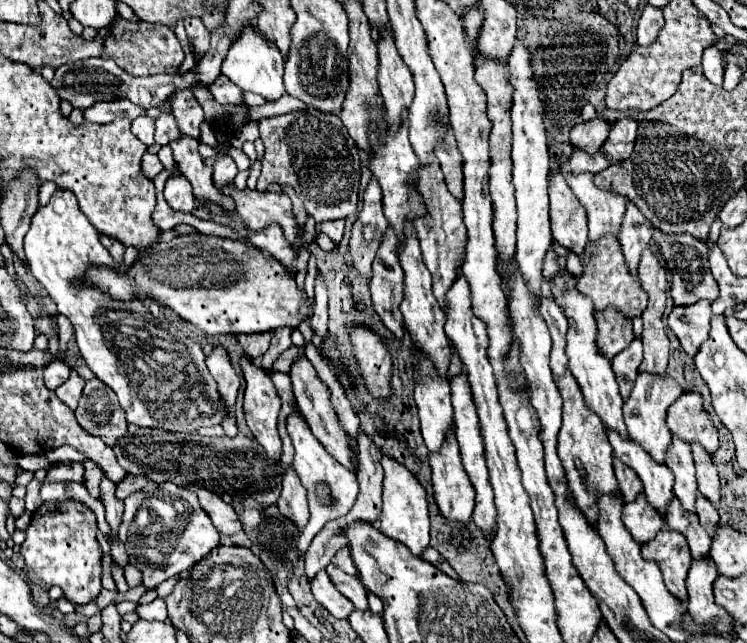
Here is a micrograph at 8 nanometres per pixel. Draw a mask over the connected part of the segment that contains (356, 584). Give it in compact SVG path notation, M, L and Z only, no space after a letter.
M332 563L326 567L326 571L328 571L334 587L336 587L344 597L348 597L348 599L354 603L356 609L368 609L366 589L364 589L364 585L362 585L362 581L360 581L358 577L352 577L352 575L344 573L342 569L338 569L338 567L332 565Z

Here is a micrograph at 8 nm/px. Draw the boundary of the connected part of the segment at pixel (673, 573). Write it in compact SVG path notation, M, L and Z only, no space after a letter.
M672 529L660 531L652 541L642 545L642 557L658 563L664 583L674 597L678 597L680 601L688 599L684 579L688 575L692 557L684 535Z

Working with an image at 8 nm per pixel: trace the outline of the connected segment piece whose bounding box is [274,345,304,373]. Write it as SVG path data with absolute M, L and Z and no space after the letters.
M290 347L290 349L286 349L280 357L278 357L278 361L274 363L274 371L280 371L280 373L290 373L290 367L292 367L292 363L296 361L296 357L302 357L304 355L304 347Z

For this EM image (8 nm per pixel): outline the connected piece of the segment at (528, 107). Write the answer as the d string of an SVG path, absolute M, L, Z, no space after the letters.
M516 39L510 57L508 57L508 83L514 87L512 97L512 183L516 189L516 207L518 207L518 233L516 233L516 261L520 273L524 275L528 287L540 299L542 277L542 259L544 251L550 245L550 217L548 217L548 177L550 177L550 157L548 157L548 137L544 129L544 105L540 99L538 83L534 79L530 49L522 39Z

